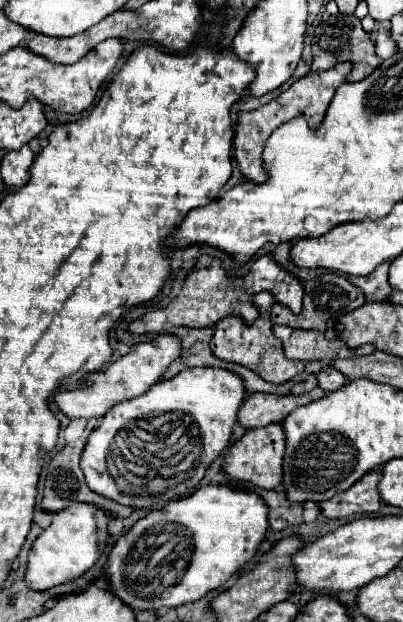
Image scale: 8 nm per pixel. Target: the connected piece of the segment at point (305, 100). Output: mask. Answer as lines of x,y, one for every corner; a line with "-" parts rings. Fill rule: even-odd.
345,62
345,64
337,64
329,70
313,70
311,74
295,80
285,92
281,92
279,98
271,100
267,106
261,106
253,112
239,112
239,122
237,122
237,132
235,132
235,158
239,162
239,168
241,172
253,180
253,182
265,182
267,180
267,170
263,166
263,158
261,158
261,152
263,152
263,146
269,138
269,134
281,126
283,122
289,122
291,118
295,116
305,116
307,122
309,122
309,128
317,128
323,118
325,118
325,112
327,112
327,106
331,104
339,84
345,82
347,74
351,72
351,62

